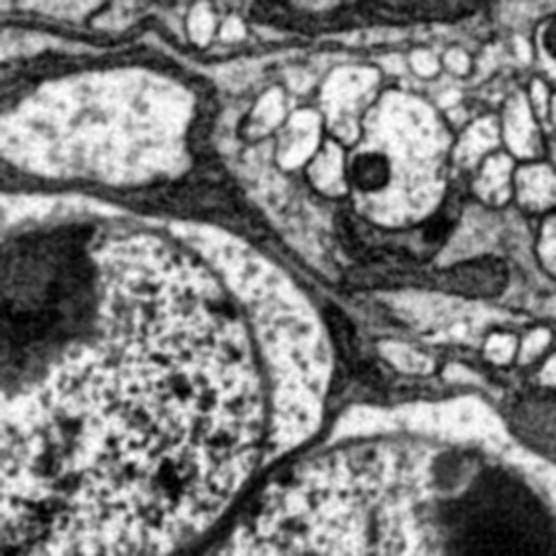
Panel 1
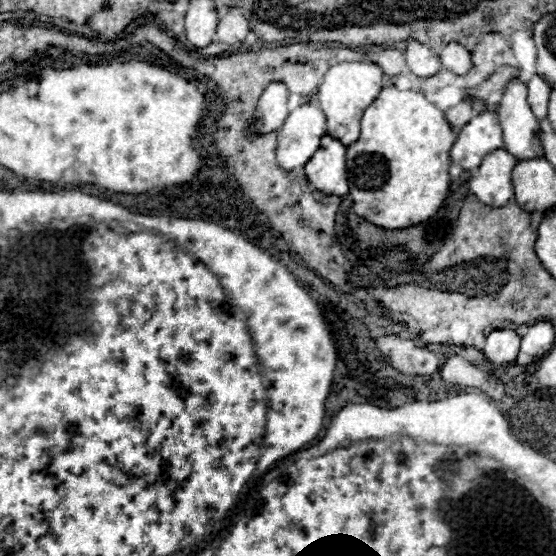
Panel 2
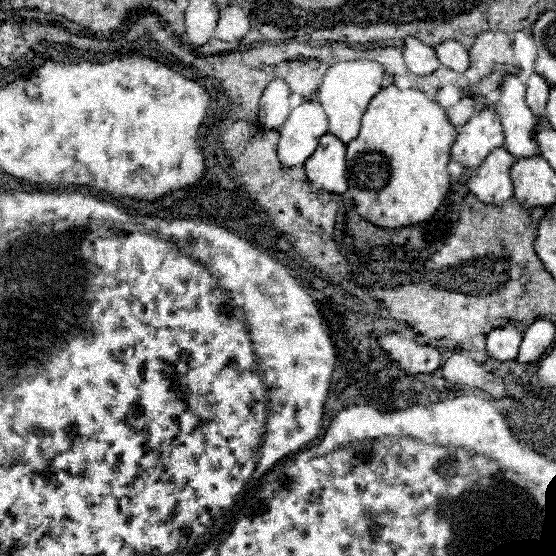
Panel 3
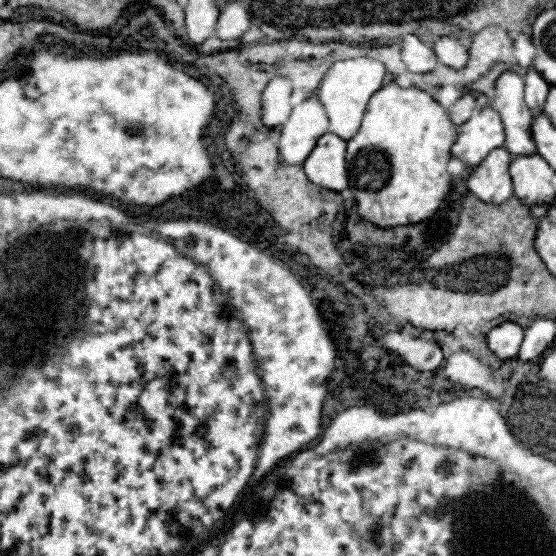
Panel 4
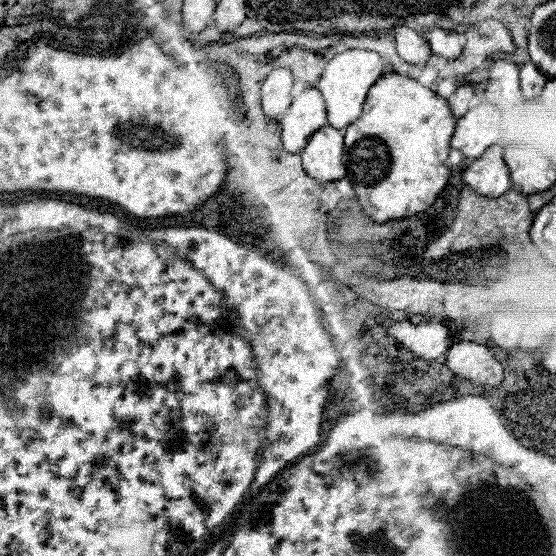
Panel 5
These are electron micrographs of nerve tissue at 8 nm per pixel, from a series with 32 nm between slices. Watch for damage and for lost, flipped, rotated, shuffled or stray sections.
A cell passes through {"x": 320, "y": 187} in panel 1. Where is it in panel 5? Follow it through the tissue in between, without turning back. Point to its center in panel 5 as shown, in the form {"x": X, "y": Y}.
{"x": 323, "y": 159}

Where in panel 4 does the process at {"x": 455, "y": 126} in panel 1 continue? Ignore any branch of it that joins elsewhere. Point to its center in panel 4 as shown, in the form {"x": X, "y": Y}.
{"x": 459, "y": 113}

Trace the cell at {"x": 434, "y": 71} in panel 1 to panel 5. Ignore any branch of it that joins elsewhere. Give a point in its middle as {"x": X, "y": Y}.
{"x": 413, "y": 48}

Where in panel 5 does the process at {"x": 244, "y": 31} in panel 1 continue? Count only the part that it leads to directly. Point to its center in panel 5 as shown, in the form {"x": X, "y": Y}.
{"x": 231, "y": 13}

